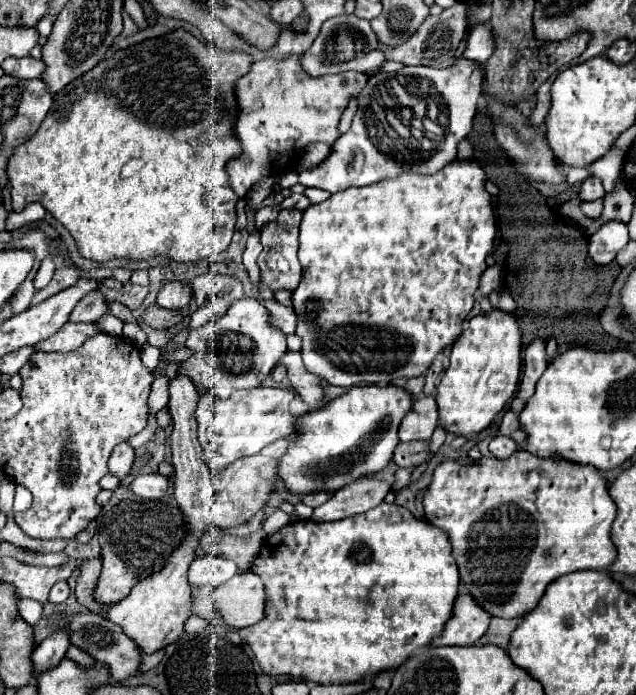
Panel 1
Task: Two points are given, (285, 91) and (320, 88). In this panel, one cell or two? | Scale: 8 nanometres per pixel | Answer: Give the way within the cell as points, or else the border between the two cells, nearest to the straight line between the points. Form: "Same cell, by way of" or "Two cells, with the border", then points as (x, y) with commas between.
Same cell, by way of (302, 89)

